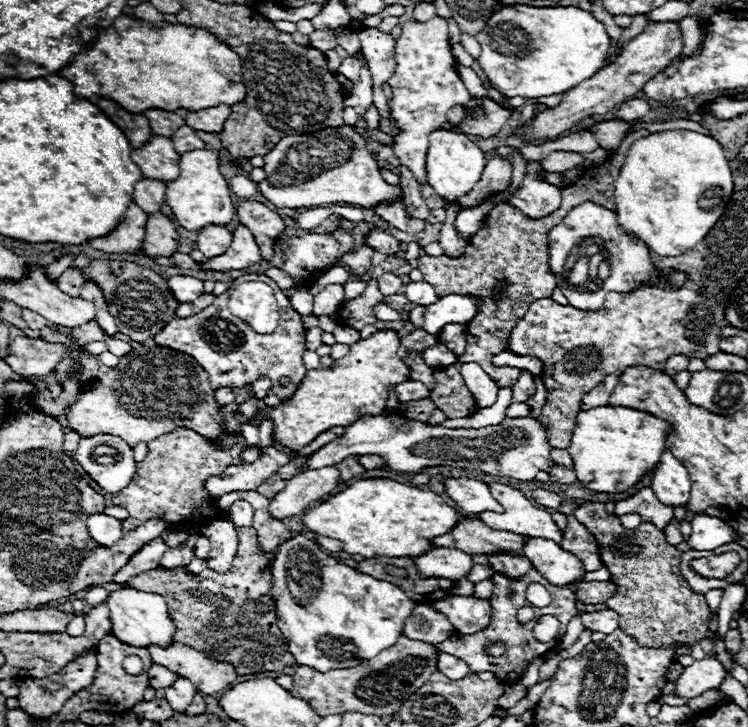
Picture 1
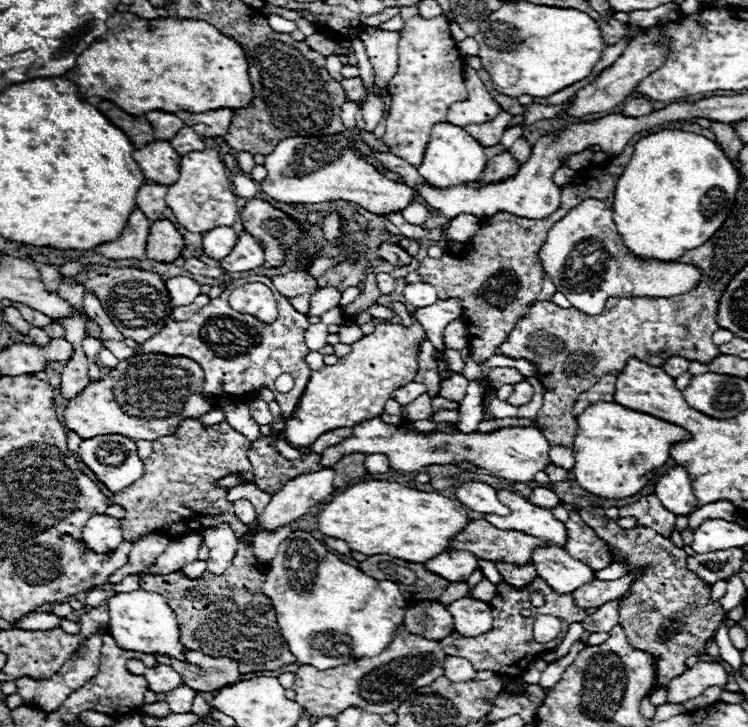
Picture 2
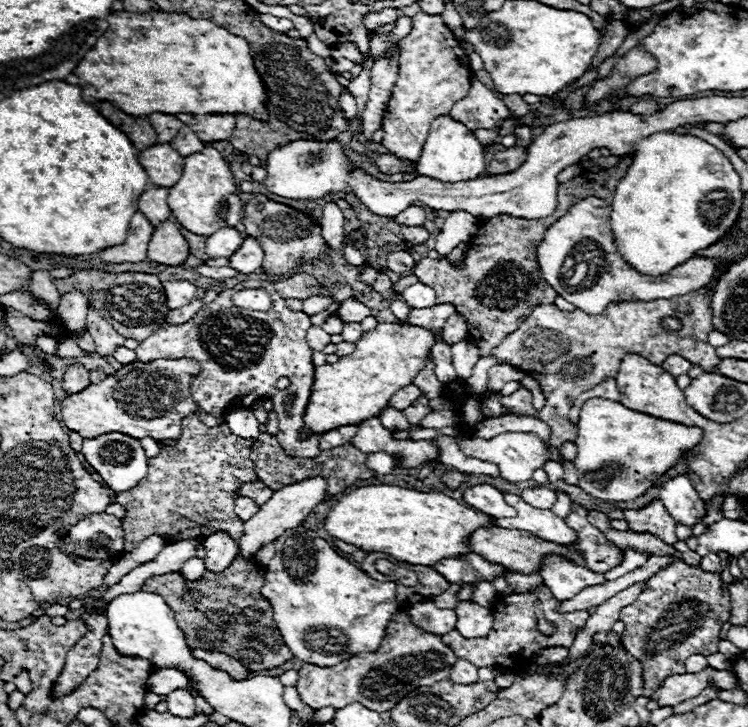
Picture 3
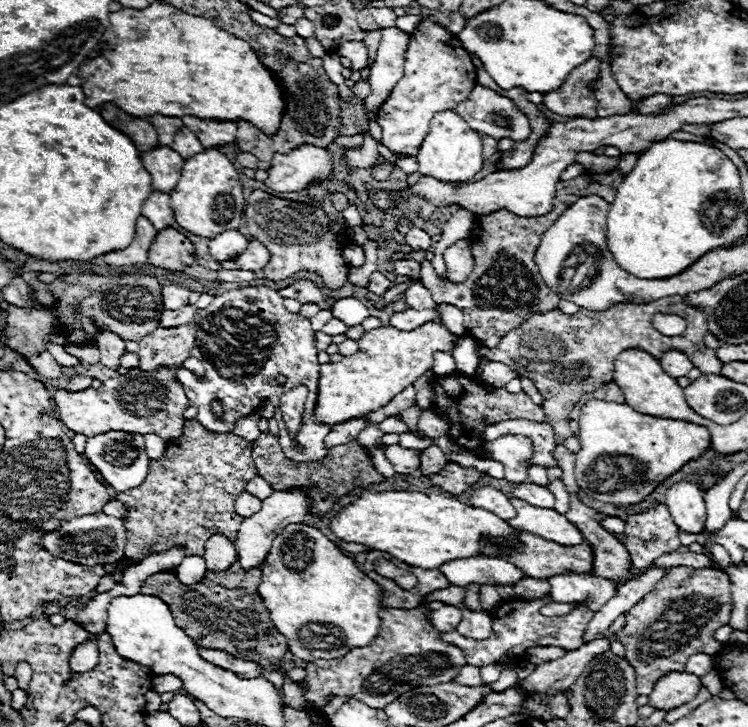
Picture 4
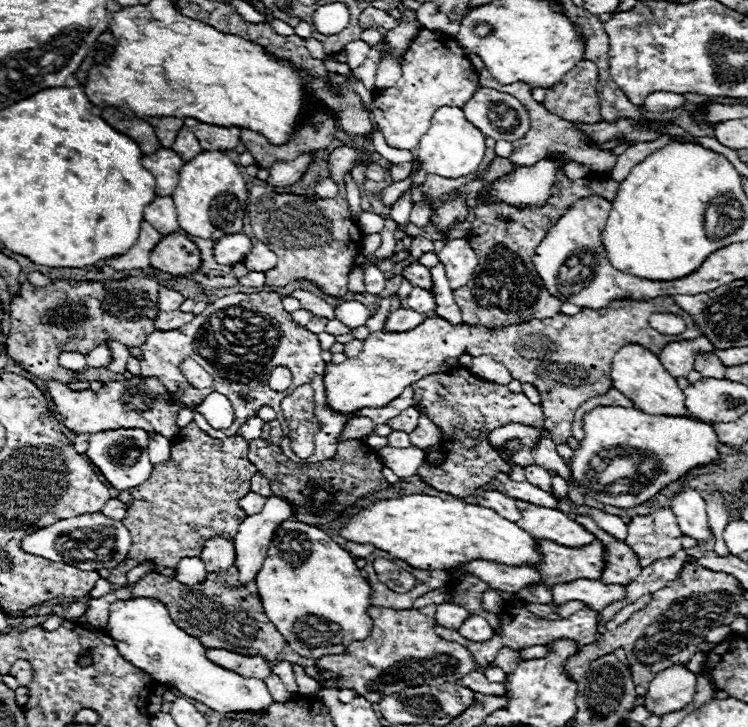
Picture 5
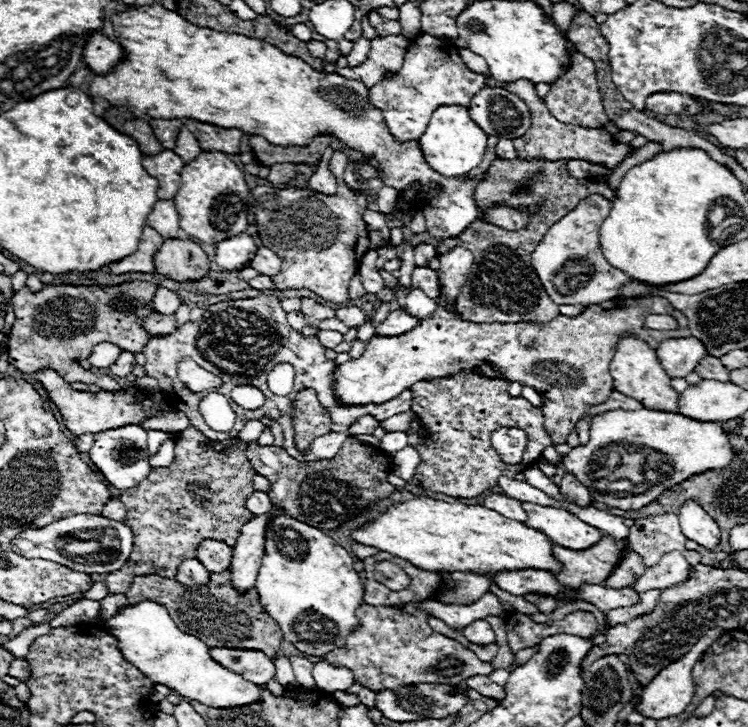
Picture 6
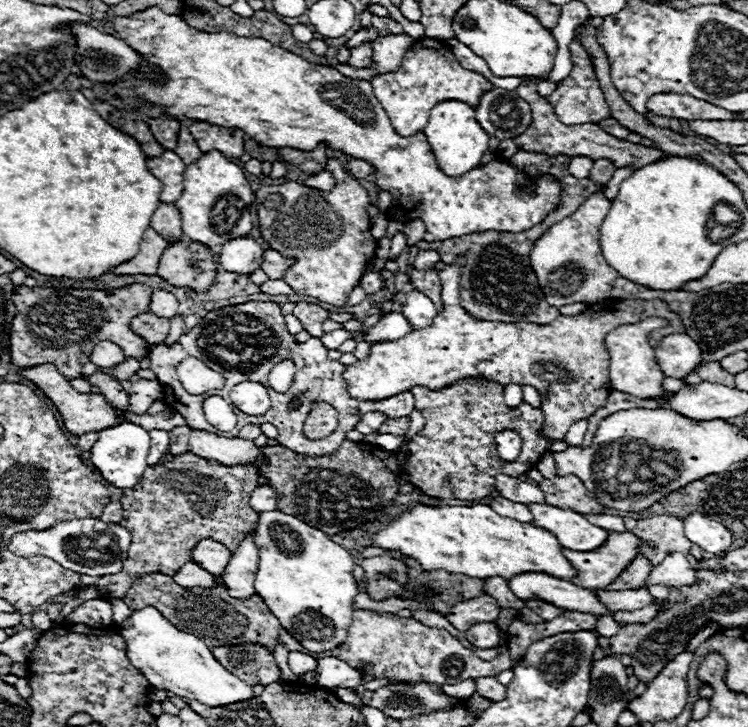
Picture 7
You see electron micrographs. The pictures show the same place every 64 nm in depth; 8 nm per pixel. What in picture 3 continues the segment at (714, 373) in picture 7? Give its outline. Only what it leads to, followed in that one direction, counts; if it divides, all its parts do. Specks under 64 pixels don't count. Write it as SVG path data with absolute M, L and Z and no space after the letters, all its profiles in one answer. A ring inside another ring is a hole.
M714 278L704 290L696 290L690 292L686 296L678 296L672 300L652 300L652 302L614 302L610 304L602 314L586 314L582 310L574 310L574 312L562 312L558 310L554 304L548 306L538 306L528 318L526 322L520 324L518 330L514 330L510 336L506 336L502 340L500 346L496 346L492 358L502 360L518 370L524 370L528 376L532 376L540 388L542 394L546 398L546 406L540 410L540 420L546 422L552 430L550 434L550 444L552 446L562 446L566 440L576 440L576 428L570 424L568 420L568 412L574 404L574 400L598 386L598 382L606 380L606 378L614 378L620 366L620 360L624 354L634 352L640 354L644 358L648 358L652 364L662 364L666 360L666 356L670 354L682 354L686 360L690 360L692 364L700 366L704 372L714 372L714 366L718 366L720 358L716 356L716 348L708 344L708 332L712 332L712 308L710 308L710 300L706 296L708 288L712 288L718 282L718 278ZM664 316L676 316L682 320L682 330L668 334L660 328L660 318ZM378 324L374 330L366 332L356 342L356 350L350 356L342 356L336 364L316 368L316 380L304 416L306 428L310 432L326 432L346 424L360 424L376 416L394 392L412 384L426 366L434 342L436 332L422 326L402 328L396 324Z

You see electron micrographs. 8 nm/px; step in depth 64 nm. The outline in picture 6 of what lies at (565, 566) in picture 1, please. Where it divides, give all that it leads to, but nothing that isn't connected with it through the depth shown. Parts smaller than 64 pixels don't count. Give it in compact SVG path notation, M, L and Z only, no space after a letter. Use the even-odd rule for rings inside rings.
M590 584L590 586L580 586L578 592L586 602L592 602L605 615L614 608L634 606L640 600L640 594L632 588L606 588L606 586Z

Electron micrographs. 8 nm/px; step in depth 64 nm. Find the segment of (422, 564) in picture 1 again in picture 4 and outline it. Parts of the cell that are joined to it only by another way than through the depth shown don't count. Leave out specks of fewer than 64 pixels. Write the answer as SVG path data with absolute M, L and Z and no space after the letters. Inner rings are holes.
M486 556L446 562L438 570L442 570L442 574L446 574L450 584L456 584L456 586L466 586L470 582L490 584L490 586L498 586L498 584L516 586L522 578L526 578L526 574L510 566L510 562L502 562L500 558L486 558Z

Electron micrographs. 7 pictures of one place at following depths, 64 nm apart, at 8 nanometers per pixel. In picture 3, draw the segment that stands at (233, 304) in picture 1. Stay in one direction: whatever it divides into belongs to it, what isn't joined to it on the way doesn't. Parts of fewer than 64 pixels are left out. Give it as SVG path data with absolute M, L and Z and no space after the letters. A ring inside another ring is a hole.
M240 290L234 294L234 304L252 310L268 310L270 298L264 290Z

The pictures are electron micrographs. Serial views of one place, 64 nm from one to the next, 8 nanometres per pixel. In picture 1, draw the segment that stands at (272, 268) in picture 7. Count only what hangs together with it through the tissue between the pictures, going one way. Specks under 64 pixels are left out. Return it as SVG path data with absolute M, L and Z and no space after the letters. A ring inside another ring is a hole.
M238 224L234 230L230 248L222 256L210 258L210 262L198 262L198 264L203 268L226 272L226 270L242 270L242 268L254 266L260 260L262 260L262 256L260 256L260 248L256 244L254 236L250 234L250 230L246 226Z

